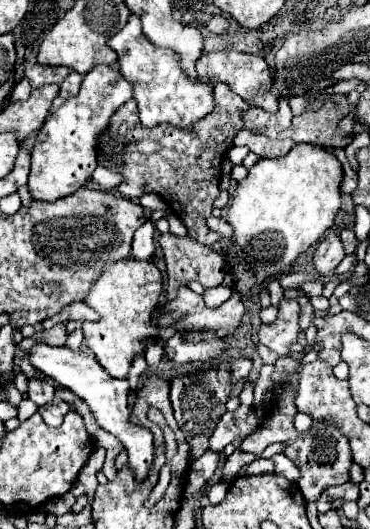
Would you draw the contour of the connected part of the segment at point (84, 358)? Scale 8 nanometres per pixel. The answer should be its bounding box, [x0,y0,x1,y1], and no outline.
[29,345,153,483]

